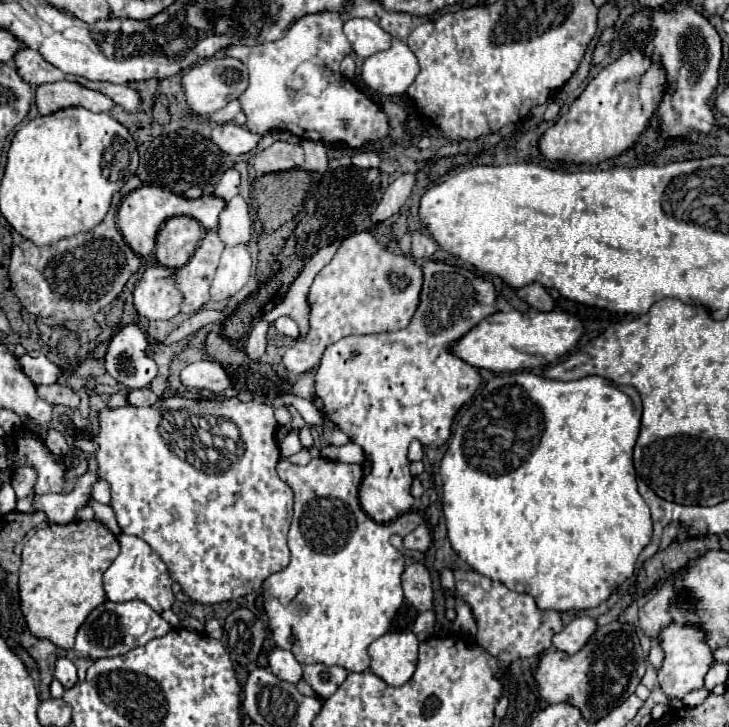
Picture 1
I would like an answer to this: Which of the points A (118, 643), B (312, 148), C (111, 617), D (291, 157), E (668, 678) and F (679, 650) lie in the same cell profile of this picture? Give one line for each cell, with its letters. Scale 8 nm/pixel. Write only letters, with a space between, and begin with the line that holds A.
A C
B
D
E F

